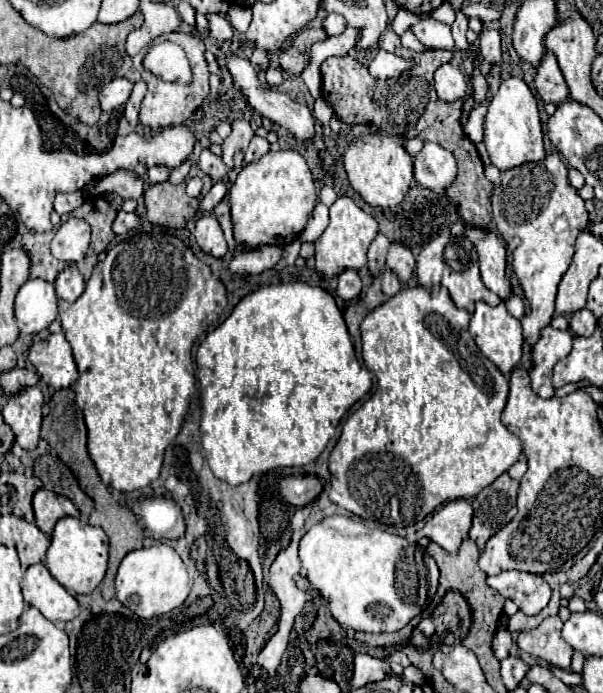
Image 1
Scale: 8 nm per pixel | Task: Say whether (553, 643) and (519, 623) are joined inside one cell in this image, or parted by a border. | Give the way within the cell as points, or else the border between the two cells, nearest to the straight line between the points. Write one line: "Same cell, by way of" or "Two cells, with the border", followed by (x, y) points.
Two cells, with the border (519, 632), (535, 629), (544, 619), (558, 616)

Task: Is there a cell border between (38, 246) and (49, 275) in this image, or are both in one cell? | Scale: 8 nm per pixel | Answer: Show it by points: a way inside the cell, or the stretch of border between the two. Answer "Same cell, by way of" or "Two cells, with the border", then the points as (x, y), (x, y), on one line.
Same cell, by way of (49, 274)

